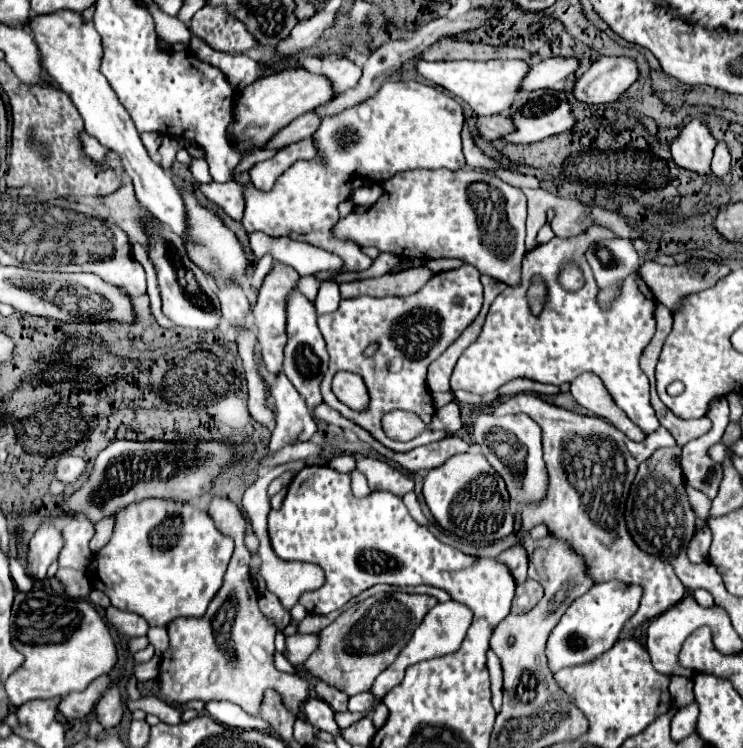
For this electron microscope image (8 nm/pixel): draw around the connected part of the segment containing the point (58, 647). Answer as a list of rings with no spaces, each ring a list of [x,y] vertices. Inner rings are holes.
[[[42,586],[16,594],[12,606],[12,644],[24,654],[24,664],[6,682],[12,706],[36,698],[82,692],[118,662],[114,638],[96,608],[88,600],[58,596]]]

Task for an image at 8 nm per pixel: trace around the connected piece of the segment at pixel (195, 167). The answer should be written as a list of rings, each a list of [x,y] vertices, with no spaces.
[[[192,158],[190,170],[192,170],[192,176],[194,176],[198,182],[214,182],[214,180],[212,180],[212,176],[210,176],[210,170],[208,170],[208,164],[206,164],[206,160]]]

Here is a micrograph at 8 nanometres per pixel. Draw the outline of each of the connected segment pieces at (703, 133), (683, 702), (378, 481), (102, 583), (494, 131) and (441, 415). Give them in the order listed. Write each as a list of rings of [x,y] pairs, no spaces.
[[[692,118],[684,124],[678,136],[672,140],[672,158],[680,168],[692,170],[696,174],[712,174],[710,160],[712,150],[716,146],[714,136],[710,134],[706,122],[700,118]]]
[[[674,676],[670,682],[670,694],[676,704],[676,708],[684,708],[694,702],[694,692],[692,692],[692,680],[684,676]]]
[[[362,458],[356,462],[356,468],[366,476],[370,490],[392,492],[400,498],[414,490],[414,482],[406,474],[402,474],[400,470],[396,470],[394,466],[382,462],[382,460]]]
[[[148,498],[116,514],[110,542],[88,566],[92,588],[110,596],[112,606],[166,628],[176,618],[202,618],[222,586],[234,542],[222,534],[208,512],[166,498]]]
[[[498,114],[494,116],[482,116],[478,118],[478,132],[482,138],[489,141],[498,140],[502,136],[514,131],[511,118]]]
[[[454,402],[446,404],[444,408],[440,408],[432,422],[430,422],[430,428],[432,430],[444,430],[446,434],[456,434],[460,428],[462,428],[462,422],[460,422],[460,410]]]

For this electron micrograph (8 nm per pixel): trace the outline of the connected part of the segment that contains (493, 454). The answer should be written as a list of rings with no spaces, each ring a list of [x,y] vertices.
[[[480,412],[470,426],[472,440],[482,448],[482,454],[492,464],[492,468],[504,478],[506,488],[510,492],[510,500],[520,510],[524,502],[540,500],[544,496],[546,486],[546,466],[542,460],[542,444],[540,444],[540,428],[524,414],[510,416],[494,416]]]

